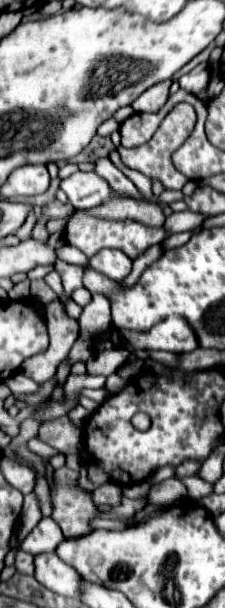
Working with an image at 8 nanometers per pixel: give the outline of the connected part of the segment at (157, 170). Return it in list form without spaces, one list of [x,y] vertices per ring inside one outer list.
[[[161,124],[155,136],[137,148],[125,148],[119,146],[121,160],[129,168],[137,168],[149,178],[159,178],[167,190],[181,190],[187,184],[187,178],[173,166],[171,154],[181,148],[185,142],[185,134],[177,132],[171,126],[187,126],[187,134],[193,132],[193,124]]]

